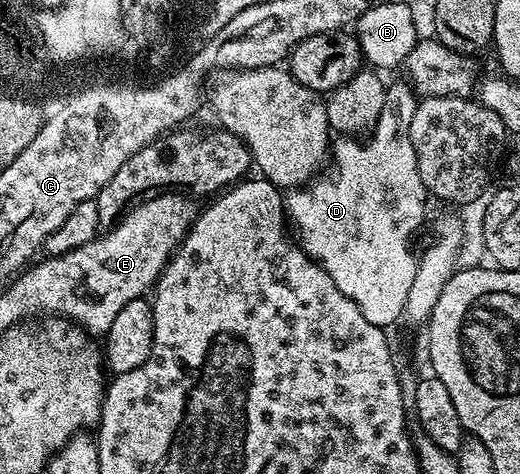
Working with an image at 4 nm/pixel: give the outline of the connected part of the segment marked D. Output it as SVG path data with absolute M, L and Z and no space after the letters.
M389 82L384 88L382 113L368 137L372 139L361 141L356 137L340 137L337 143L335 140L331 144L330 159L336 162L332 183L312 181L289 190L286 195L286 215L304 252L330 273L330 281L334 281L334 285L358 305L362 317L366 317L370 325L385 329L391 328L391 323L404 314L406 297L410 297L410 285L414 285L418 266L417 252L412 252L412 234L423 225L424 206L430 202L428 190L418 173L418 157L410 141L410 121L414 121L417 102L418 96L411 83Z

